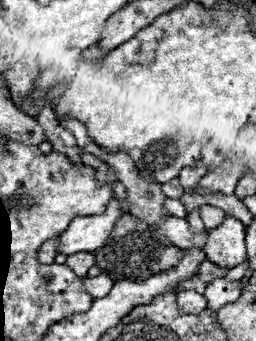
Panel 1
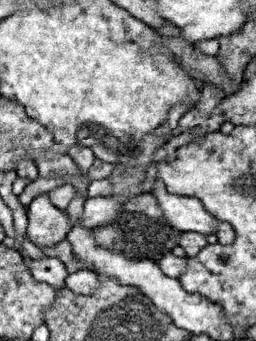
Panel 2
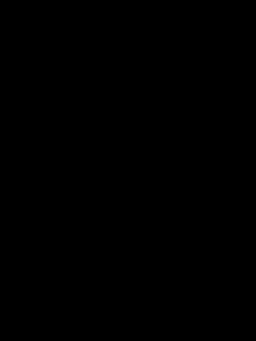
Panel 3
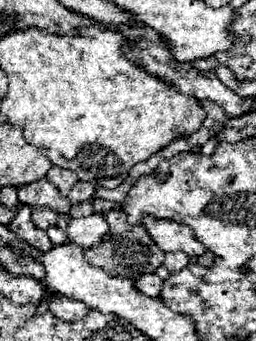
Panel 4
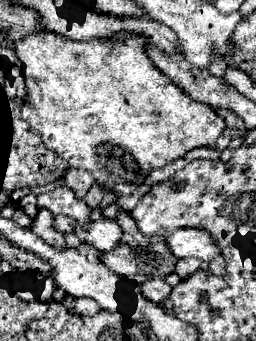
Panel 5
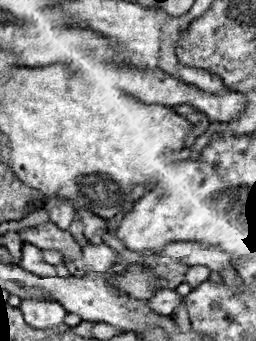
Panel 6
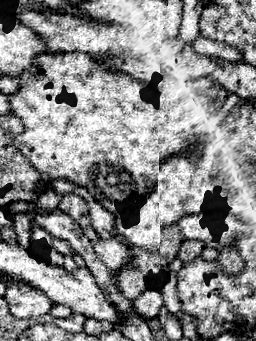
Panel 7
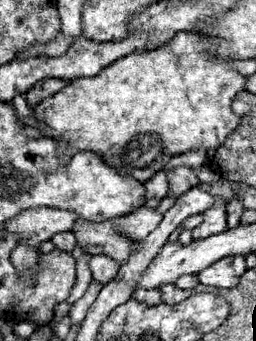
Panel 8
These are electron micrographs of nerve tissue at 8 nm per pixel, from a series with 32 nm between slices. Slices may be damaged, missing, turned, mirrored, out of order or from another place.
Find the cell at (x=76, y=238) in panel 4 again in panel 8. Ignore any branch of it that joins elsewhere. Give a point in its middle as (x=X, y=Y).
(x=137, y=225)

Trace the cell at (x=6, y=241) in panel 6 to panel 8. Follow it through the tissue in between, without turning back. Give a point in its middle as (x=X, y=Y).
(x=233, y=209)

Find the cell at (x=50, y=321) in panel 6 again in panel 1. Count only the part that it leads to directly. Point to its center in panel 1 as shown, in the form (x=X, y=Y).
(x=219, y=294)

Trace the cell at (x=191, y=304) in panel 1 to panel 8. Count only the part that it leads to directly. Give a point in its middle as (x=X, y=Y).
(x=151, y=297)

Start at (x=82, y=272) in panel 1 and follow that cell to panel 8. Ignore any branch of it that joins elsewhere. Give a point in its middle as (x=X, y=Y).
(x=63, y=242)

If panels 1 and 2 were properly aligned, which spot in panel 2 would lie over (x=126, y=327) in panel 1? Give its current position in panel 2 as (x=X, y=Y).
(x=145, y=307)

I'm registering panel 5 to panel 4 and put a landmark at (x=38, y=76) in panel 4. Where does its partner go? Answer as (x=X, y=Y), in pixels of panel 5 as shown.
(x=56, y=79)

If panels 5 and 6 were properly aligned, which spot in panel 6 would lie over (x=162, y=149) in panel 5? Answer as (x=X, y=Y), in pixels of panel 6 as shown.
(x=139, y=165)

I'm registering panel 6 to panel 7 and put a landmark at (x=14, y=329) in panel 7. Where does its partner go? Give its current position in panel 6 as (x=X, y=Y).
(x=31, y=338)

